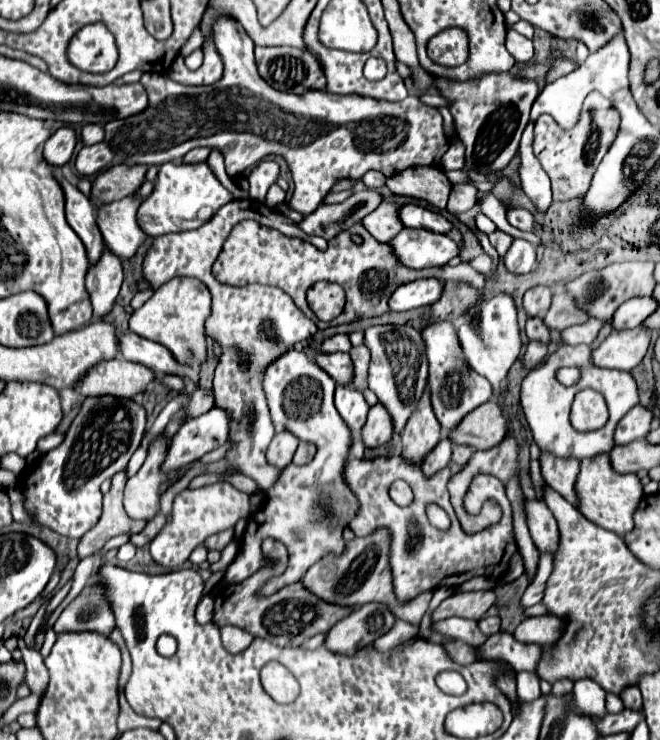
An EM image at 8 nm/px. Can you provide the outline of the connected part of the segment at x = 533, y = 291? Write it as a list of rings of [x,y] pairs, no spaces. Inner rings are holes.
[[[533,286],[523,296],[523,308],[527,316],[543,318],[551,304],[551,290],[547,286]]]

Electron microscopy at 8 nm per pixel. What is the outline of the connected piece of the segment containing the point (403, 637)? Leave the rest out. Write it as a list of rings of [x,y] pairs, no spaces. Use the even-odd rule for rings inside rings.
[[[395,620],[395,628],[391,628],[387,632],[387,636],[381,636],[377,642],[373,642],[373,650],[385,652],[415,636],[419,636],[419,628],[413,628],[413,624],[405,624],[403,620]]]

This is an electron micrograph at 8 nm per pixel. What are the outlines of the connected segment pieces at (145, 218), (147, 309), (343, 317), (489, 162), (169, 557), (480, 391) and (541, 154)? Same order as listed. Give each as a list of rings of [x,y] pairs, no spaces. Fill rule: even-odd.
[[[167,162],[159,166],[157,182],[153,192],[141,202],[137,210],[137,224],[149,238],[157,238],[163,234],[195,230],[203,226],[217,208],[233,200],[231,192],[227,192],[221,182],[213,176],[207,162],[205,164],[183,164],[183,162]]]
[[[173,278],[163,284],[155,294],[133,312],[129,320],[129,330],[163,344],[169,348],[173,358],[185,366],[201,366],[207,360],[207,332],[205,320],[211,314],[211,292],[195,278]]]
[[[243,220],[241,224],[237,224],[225,246],[221,256],[217,258],[217,264],[213,266],[213,272],[217,274],[217,280],[223,280],[223,284],[233,284],[233,286],[245,286],[245,284],[269,284],[281,288],[283,292],[287,292],[293,302],[299,306],[301,312],[305,312],[319,328],[329,328],[329,326],[339,326],[345,322],[353,322],[359,318],[373,318],[379,316],[383,312],[387,312],[387,300],[389,296],[395,292],[397,286],[417,280],[417,278],[437,278],[437,280],[457,280],[457,282],[465,282],[471,284],[475,290],[481,290],[485,286],[485,276],[481,272],[477,272],[469,262],[461,262],[457,266],[445,266],[445,268],[433,268],[433,270],[421,270],[421,272],[413,272],[409,268],[401,268],[401,264],[397,264],[397,260],[393,260],[391,256],[391,248],[387,244],[381,244],[377,240],[373,240],[369,236],[369,232],[365,232],[365,228],[361,224],[353,226],[353,234],[359,234],[363,238],[361,244],[355,244],[351,240],[349,232],[341,232],[335,240],[337,246],[331,242],[327,252],[317,250],[307,241],[289,238],[273,228],[261,226],[255,220]],[[319,282],[337,282],[345,288],[347,294],[347,304],[345,304],[345,312],[341,312],[335,320],[331,322],[321,322],[307,304],[307,290]]]
[[[489,74],[481,80],[465,84],[449,84],[449,80],[435,78],[437,88],[445,98],[453,100],[451,114],[455,120],[457,136],[465,144],[465,170],[471,174],[491,174],[503,170],[519,148],[521,134],[529,122],[529,110],[537,98],[537,84],[533,80],[513,78],[511,74]]]
[[[217,482],[217,484],[195,488],[195,490],[187,488],[187,490],[183,490],[181,494],[175,496],[171,520],[151,540],[149,554],[151,554],[153,562],[157,562],[157,564],[161,564],[165,568],[181,566],[181,564],[187,562],[193,548],[203,544],[203,540],[207,536],[223,532],[227,528],[233,528],[237,524],[237,520],[247,518],[249,514],[251,514],[249,494],[239,492],[229,482]]]
[[[435,322],[421,330],[421,338],[427,346],[427,360],[429,360],[429,390],[431,390],[431,404],[433,412],[443,428],[443,434],[451,432],[457,426],[457,420],[471,412],[473,408],[487,402],[491,394],[491,384],[485,376],[473,372],[463,356],[457,328],[451,322]]]
[[[591,92],[585,102],[587,104],[585,104],[583,120],[579,120],[575,124],[575,128],[571,128],[571,130],[559,128],[557,122],[553,122],[553,118],[547,118],[547,116],[541,116],[535,122],[533,152],[535,152],[537,160],[541,162],[543,170],[551,178],[555,202],[583,196],[589,190],[591,178],[593,178],[601,158],[611,148],[611,144],[615,142],[617,132],[619,132],[619,122],[621,122],[619,112],[609,102],[605,102],[605,98],[599,92]]]

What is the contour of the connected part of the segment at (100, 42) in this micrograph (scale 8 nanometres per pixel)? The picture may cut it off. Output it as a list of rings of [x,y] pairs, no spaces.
[[[88,24],[71,39],[67,56],[77,68],[103,74],[117,64],[117,46],[105,24]]]

